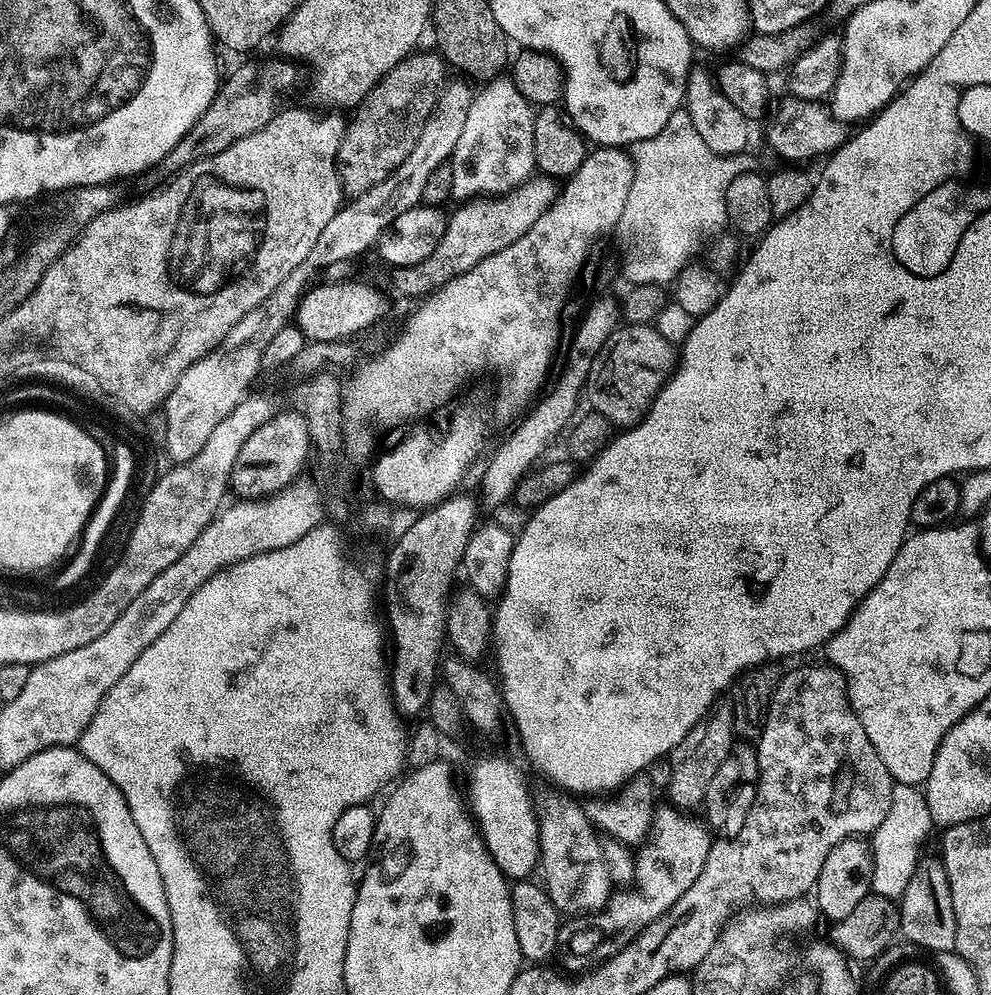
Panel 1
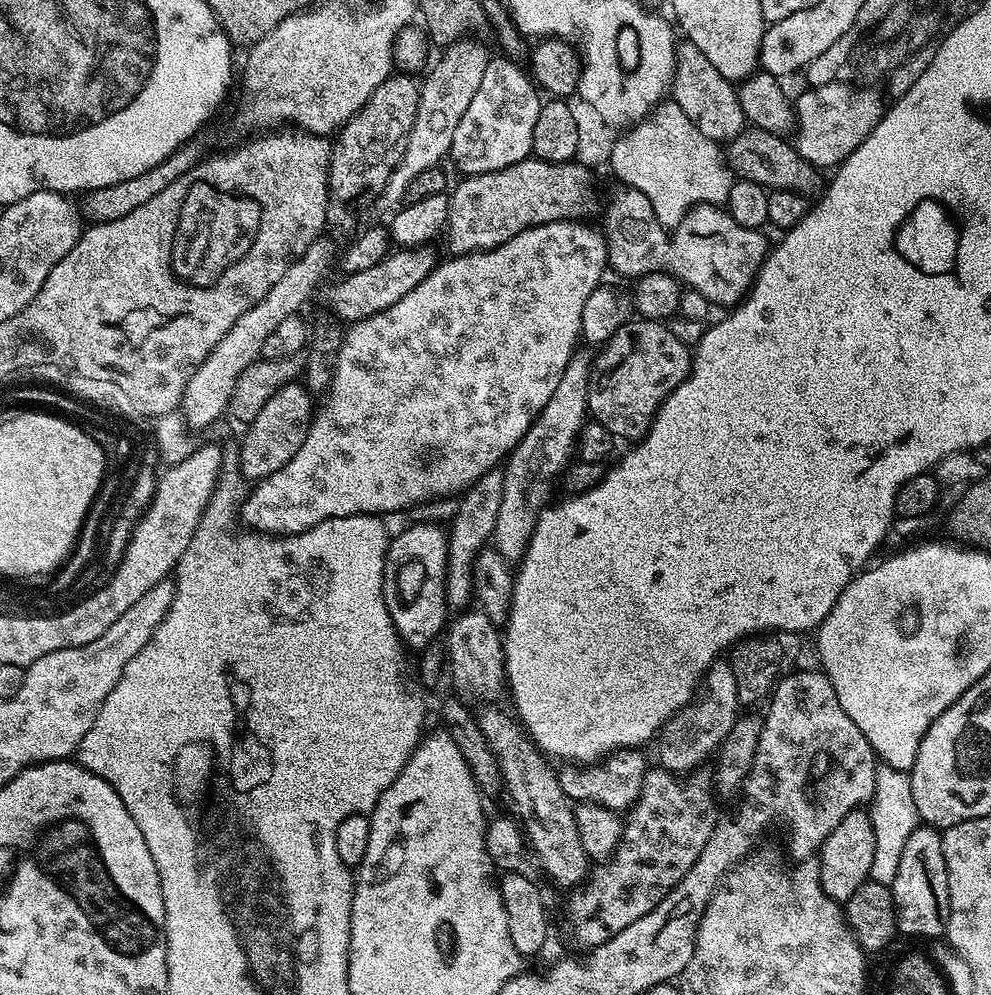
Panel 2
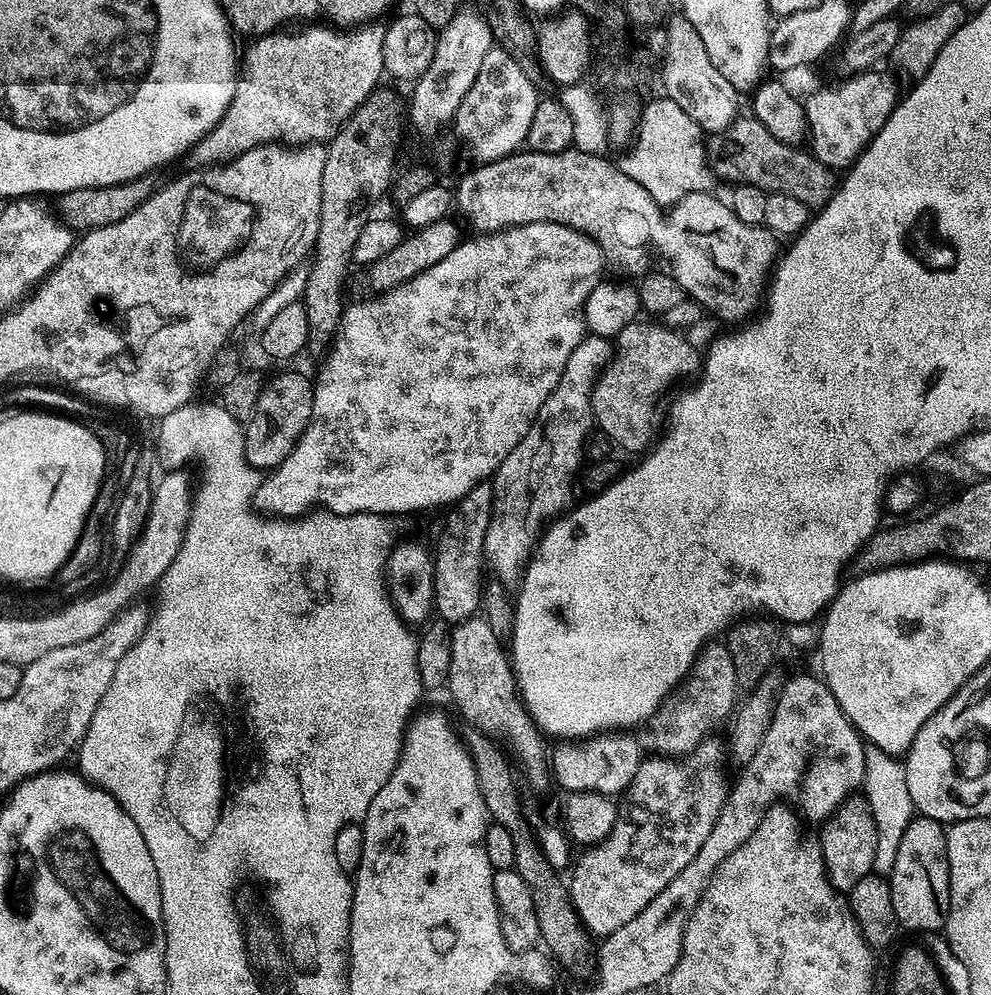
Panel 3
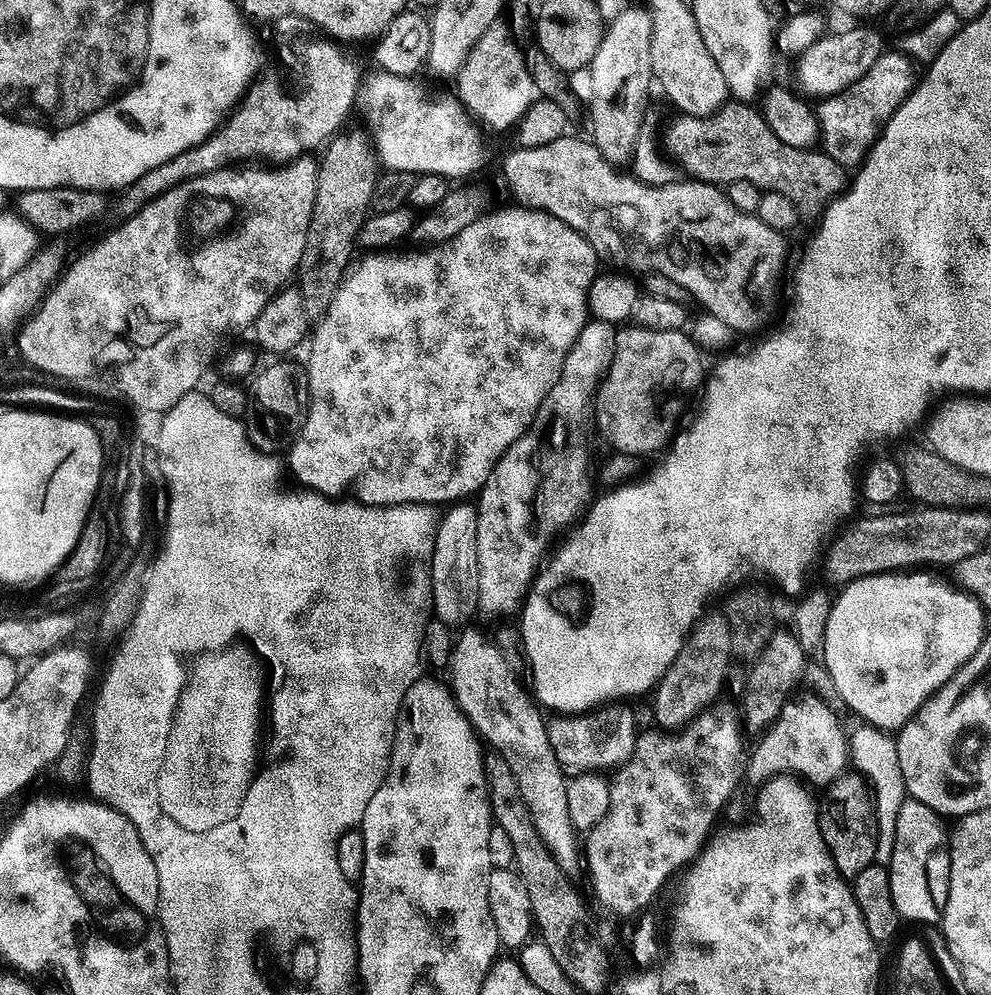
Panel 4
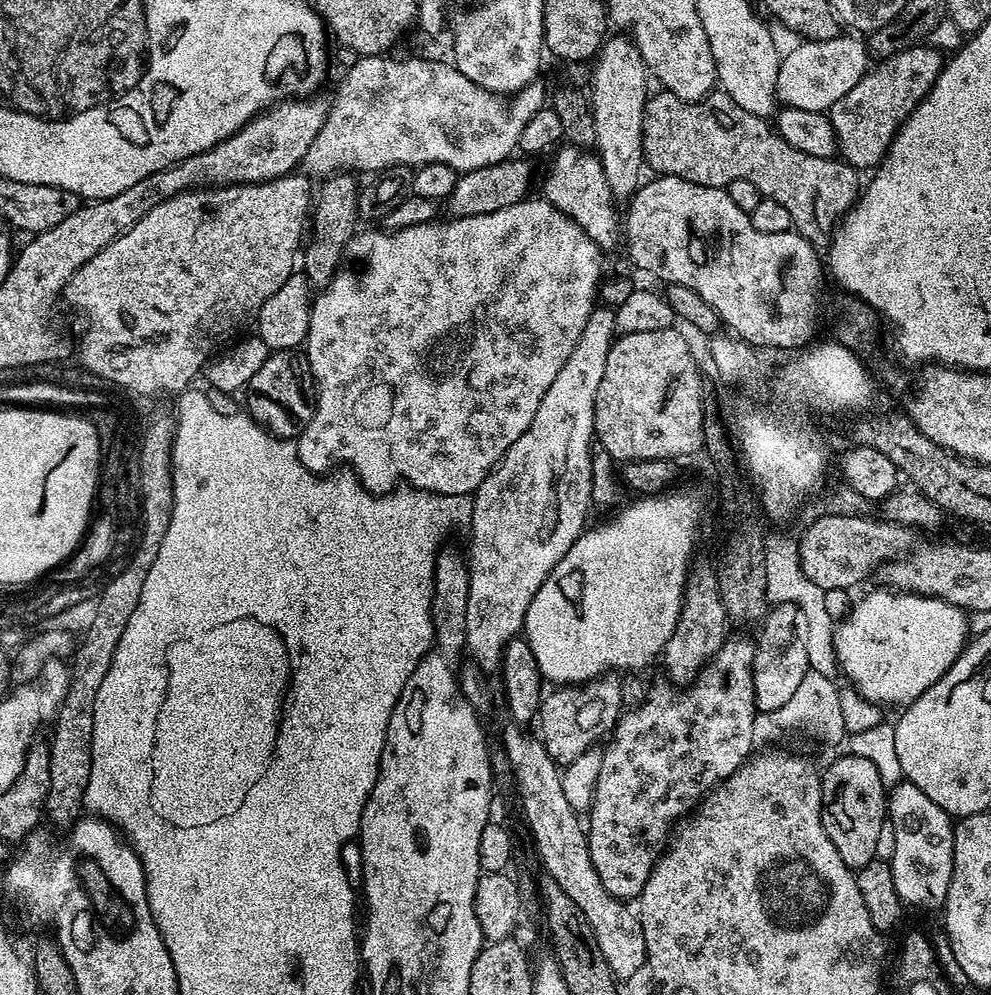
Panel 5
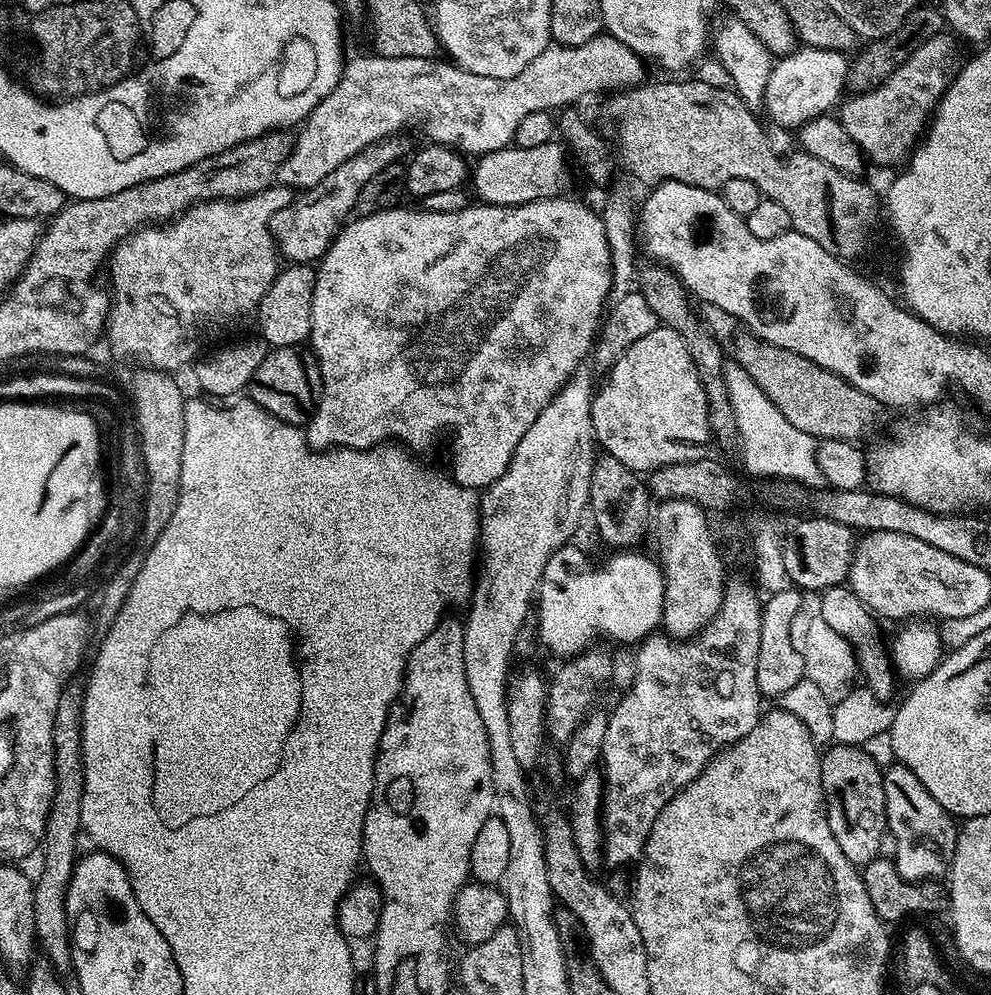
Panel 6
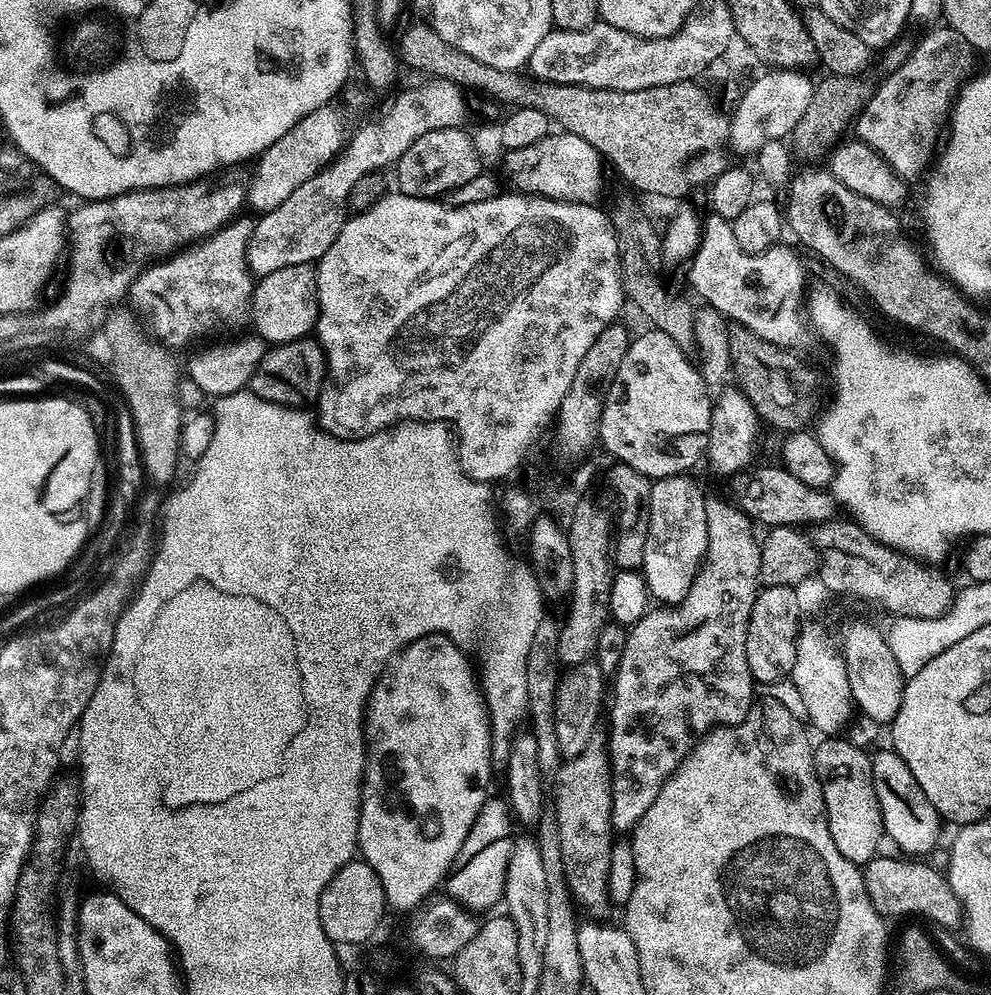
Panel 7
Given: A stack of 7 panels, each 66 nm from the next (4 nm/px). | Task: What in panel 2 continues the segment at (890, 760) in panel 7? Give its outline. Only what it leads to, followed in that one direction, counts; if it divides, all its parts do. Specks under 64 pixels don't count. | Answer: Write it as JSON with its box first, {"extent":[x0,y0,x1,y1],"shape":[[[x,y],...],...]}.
{"extent":[890,826,950,938],"shape":[[[919,826],[916,827],[912,834],[910,834],[910,838],[906,841],[905,849],[902,850],[901,861],[898,864],[897,873],[894,876],[894,880],[890,885],[892,896],[893,896],[893,904],[896,907],[896,916],[897,922],[896,927],[899,929],[901,933],[908,936],[936,936],[932,938],[940,938],[947,933],[948,930],[948,919],[950,918],[950,886],[948,885],[948,875],[946,874],[946,854],[942,850],[942,842],[944,841],[943,835],[937,829],[930,828],[927,826]]]}

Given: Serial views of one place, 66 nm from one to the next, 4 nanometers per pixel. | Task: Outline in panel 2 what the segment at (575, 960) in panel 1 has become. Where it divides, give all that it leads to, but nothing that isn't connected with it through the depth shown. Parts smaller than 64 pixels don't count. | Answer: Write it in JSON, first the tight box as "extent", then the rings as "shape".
{"extent":[568,766,718,950],"shape":[[[659,766],[653,768],[653,772],[651,769],[644,773],[640,796],[623,821],[620,844],[611,859],[597,863],[585,879],[582,890],[571,893],[572,909],[568,912],[568,920],[572,923],[573,934],[580,939],[584,950],[597,948],[599,944],[604,944],[622,930],[626,930],[626,926],[638,922],[638,918],[654,911],[694,866],[698,854],[702,854],[702,846],[706,846],[718,822],[717,801],[709,785],[707,788],[704,784],[683,784],[679,775],[667,772]]]}

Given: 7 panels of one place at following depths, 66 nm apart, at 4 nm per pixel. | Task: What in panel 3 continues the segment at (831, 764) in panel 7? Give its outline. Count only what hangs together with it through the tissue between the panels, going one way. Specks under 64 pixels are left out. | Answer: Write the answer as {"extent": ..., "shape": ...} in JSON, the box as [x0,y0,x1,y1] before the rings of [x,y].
{"extent":[818,795,878,894],"shape":[[[847,795],[836,811],[819,825],[818,843],[824,855],[824,864],[828,867],[828,880],[841,894],[848,894],[862,878],[874,872],[874,854],[877,853],[878,827],[868,801],[863,795],[856,795]]]}

